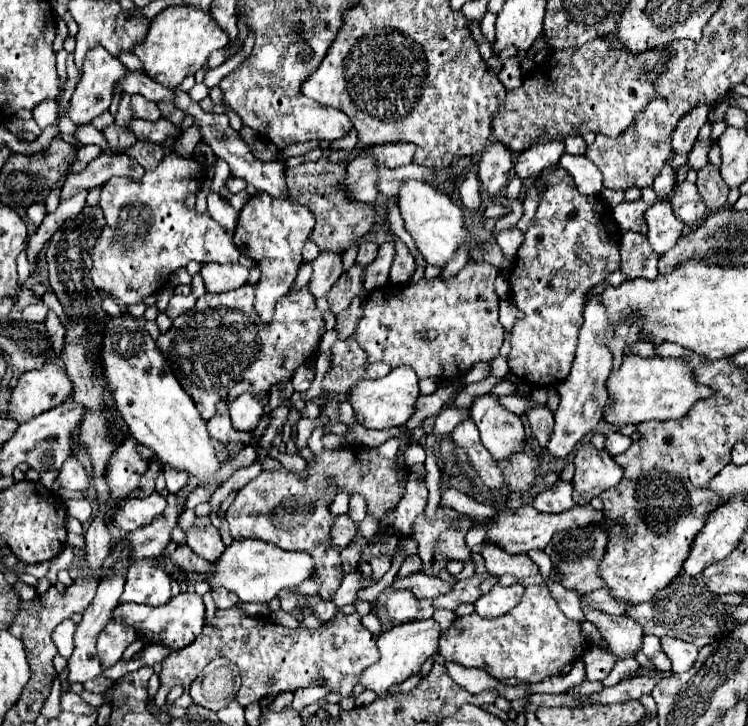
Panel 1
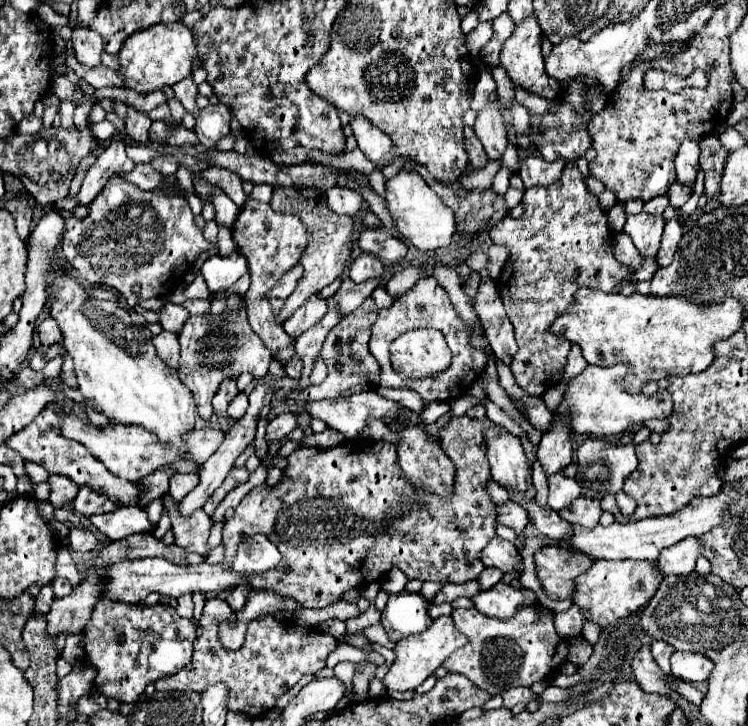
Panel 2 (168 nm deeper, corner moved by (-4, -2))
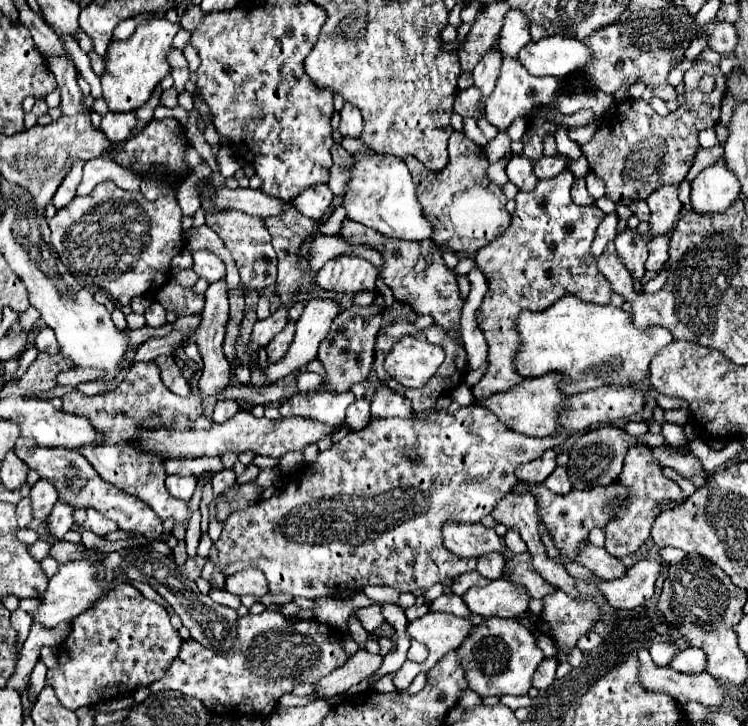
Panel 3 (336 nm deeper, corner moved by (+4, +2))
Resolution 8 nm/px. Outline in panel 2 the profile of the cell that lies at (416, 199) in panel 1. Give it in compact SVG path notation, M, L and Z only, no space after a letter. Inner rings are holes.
M400 172L394 178L390 178L386 182L386 204L392 212L392 218L398 226L398 232L402 232L402 236L414 244L420 250L440 250L446 248L452 242L454 236L454 212L432 192L432 188L424 182L424 178L418 172L406 174Z

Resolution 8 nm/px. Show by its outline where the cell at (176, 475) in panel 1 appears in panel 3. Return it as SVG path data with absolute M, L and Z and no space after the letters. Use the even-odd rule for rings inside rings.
M172 474L166 478L166 488L174 498L188 502L196 490L196 476L178 476Z

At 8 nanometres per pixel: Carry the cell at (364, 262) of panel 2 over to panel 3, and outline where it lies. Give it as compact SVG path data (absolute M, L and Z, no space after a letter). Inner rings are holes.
M338 256L328 260L316 274L316 286L330 292L376 292L376 278L378 270L368 260L358 256Z

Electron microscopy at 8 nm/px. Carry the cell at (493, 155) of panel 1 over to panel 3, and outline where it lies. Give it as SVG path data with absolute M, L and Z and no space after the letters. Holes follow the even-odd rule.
M494 46L492 50L488 50L488 52L480 58L480 62L476 64L476 68L474 68L474 72L472 72L472 76L474 76L474 86L482 90L484 100L486 100L486 98L492 94L492 90L494 90L494 82L496 82L496 78L498 78L498 74L500 74L500 60L502 60L502 58L504 58L504 54Z

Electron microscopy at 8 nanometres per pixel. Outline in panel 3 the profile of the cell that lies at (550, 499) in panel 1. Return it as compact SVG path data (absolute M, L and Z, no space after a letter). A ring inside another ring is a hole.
M558 466L542 484L546 488L550 488L552 492L556 492L556 494L568 494L572 490L572 484L568 480L568 474L566 474L564 466Z

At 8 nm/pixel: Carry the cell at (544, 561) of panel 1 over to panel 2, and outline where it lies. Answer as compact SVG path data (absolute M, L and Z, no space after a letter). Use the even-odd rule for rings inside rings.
M586 622L584 624L584 628L582 628L582 636L590 642L590 644L596 644L596 640L598 640L598 636L600 636L600 626L598 624L592 624L592 622Z

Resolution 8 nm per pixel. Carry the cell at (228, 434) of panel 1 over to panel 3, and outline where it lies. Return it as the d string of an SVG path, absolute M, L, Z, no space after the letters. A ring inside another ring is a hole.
M226 280L212 282L210 288L206 290L206 306L204 306L204 312L202 312L200 328L190 338L198 346L198 352L200 352L202 362L204 362L204 370L202 370L202 376L200 376L200 382L198 382L198 388L204 396L218 396L224 390L224 386L230 382L230 370L232 368L230 368L226 356L222 354L222 342L224 342L228 318L230 316L228 316L228 286L226 286Z

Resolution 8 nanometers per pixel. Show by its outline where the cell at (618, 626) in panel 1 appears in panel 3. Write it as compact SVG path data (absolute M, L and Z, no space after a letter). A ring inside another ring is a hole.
M646 648L638 652L640 660L640 682L646 690L666 692L674 696L678 702L700 702L706 708L718 708L730 698L730 690L726 690L716 678L702 674L682 674L672 668L656 666Z

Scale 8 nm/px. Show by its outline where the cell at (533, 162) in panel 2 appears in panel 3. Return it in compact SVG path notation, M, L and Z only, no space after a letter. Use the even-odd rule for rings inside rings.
M512 154L506 172L508 172L510 182L516 184L518 190L526 192L526 190L536 188L536 184L538 184L538 180L536 180L536 176L532 172L532 162L528 158L524 158L522 154Z

